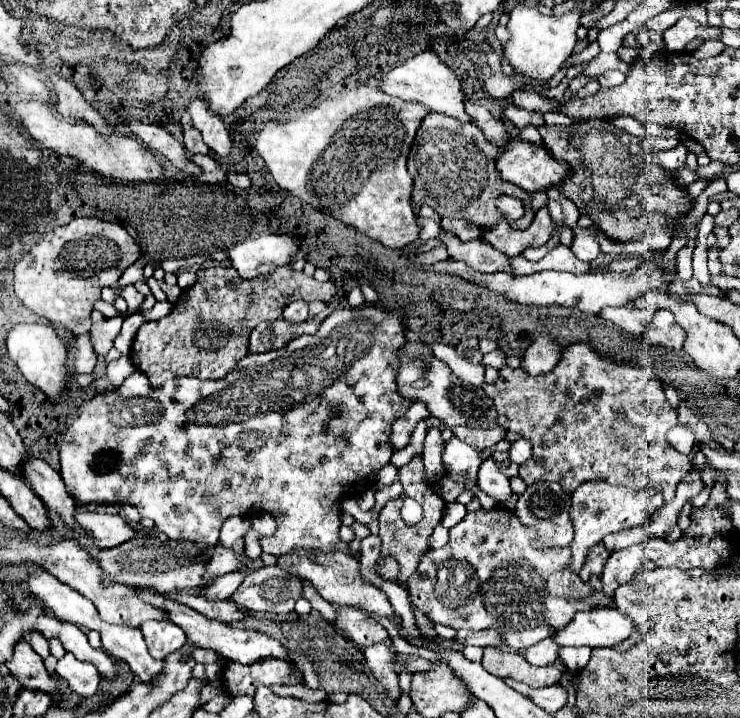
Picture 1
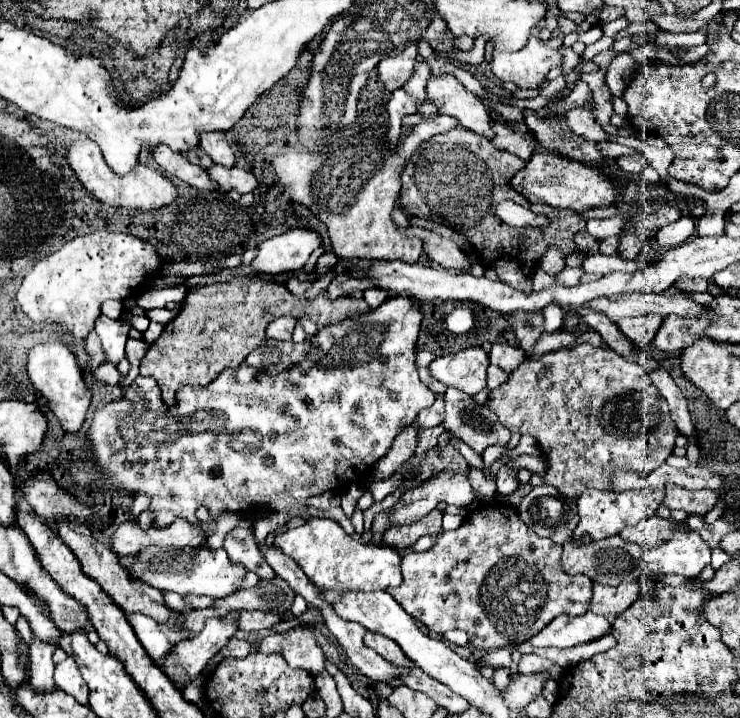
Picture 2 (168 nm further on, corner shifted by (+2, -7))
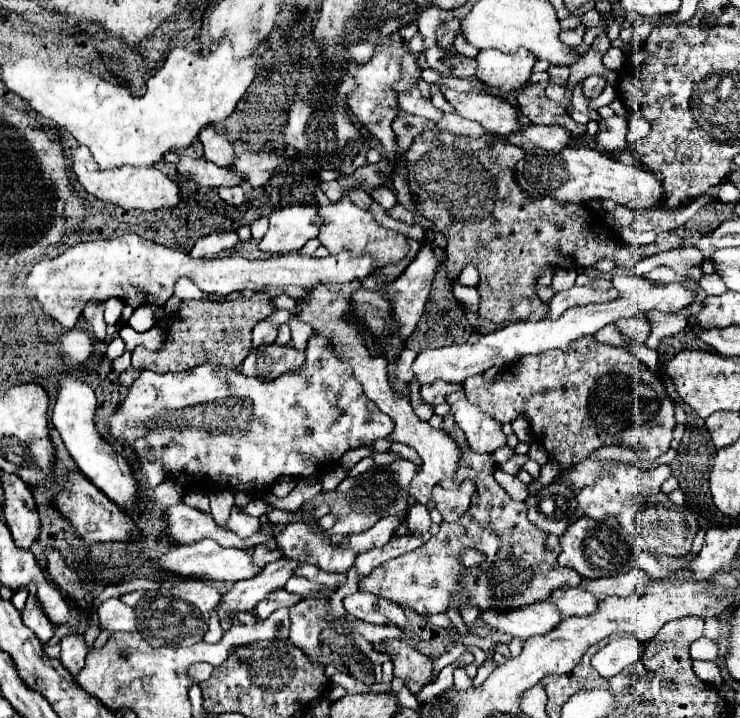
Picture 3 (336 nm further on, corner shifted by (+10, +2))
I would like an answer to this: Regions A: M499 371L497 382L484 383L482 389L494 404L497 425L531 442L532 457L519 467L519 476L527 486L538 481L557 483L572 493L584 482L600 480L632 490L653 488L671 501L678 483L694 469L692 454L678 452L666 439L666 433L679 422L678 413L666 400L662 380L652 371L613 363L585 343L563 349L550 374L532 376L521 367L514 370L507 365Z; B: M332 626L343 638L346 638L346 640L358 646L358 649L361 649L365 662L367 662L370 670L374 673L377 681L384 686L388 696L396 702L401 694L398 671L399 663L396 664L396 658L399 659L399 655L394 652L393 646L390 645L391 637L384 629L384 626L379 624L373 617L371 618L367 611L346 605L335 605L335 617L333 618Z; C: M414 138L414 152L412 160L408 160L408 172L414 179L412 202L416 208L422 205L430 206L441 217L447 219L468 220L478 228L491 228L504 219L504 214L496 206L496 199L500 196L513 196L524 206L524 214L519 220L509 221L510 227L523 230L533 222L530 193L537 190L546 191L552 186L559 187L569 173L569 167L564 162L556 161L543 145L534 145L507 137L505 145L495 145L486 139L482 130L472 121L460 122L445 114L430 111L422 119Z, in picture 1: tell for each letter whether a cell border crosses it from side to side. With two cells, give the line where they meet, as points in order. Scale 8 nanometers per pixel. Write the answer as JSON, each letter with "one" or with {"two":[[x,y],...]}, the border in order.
{"A":"one","B":{"two":[[389,644],[379,641],[371,645],[365,645],[361,649]]},"C":{"two":[[500,146],[494,159],[494,165],[498,173],[504,179],[522,187],[529,194]]}}

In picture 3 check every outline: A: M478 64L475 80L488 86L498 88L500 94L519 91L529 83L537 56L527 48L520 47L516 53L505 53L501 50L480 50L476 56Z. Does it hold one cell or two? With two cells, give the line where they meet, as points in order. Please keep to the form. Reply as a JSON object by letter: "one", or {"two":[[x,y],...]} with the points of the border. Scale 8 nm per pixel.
{"A":"one"}

